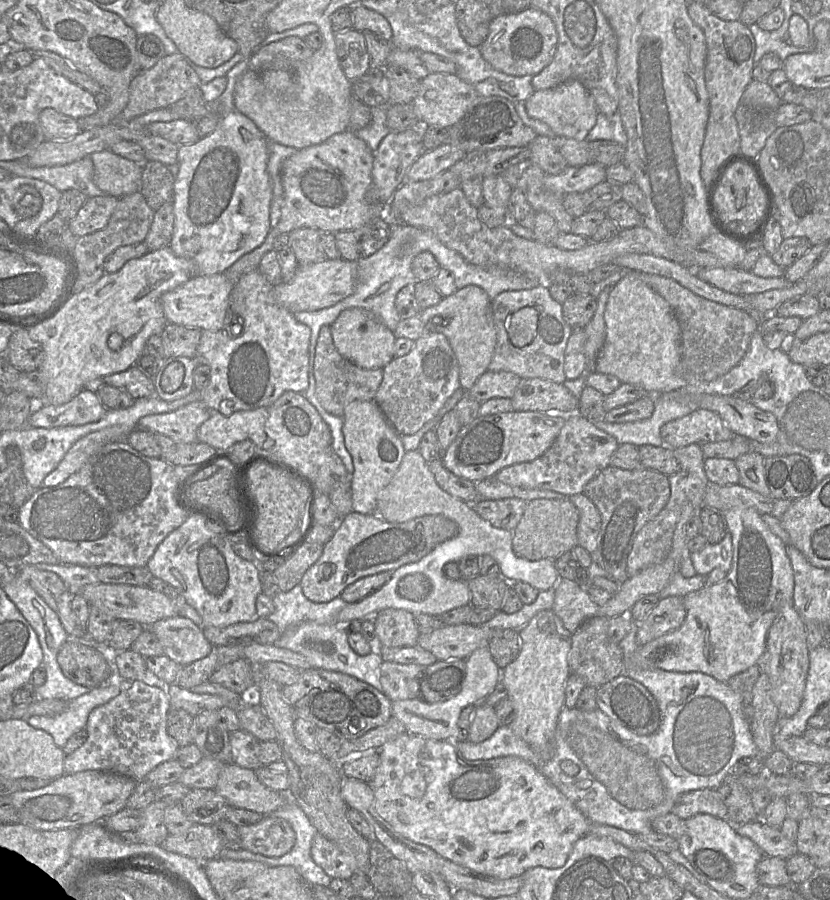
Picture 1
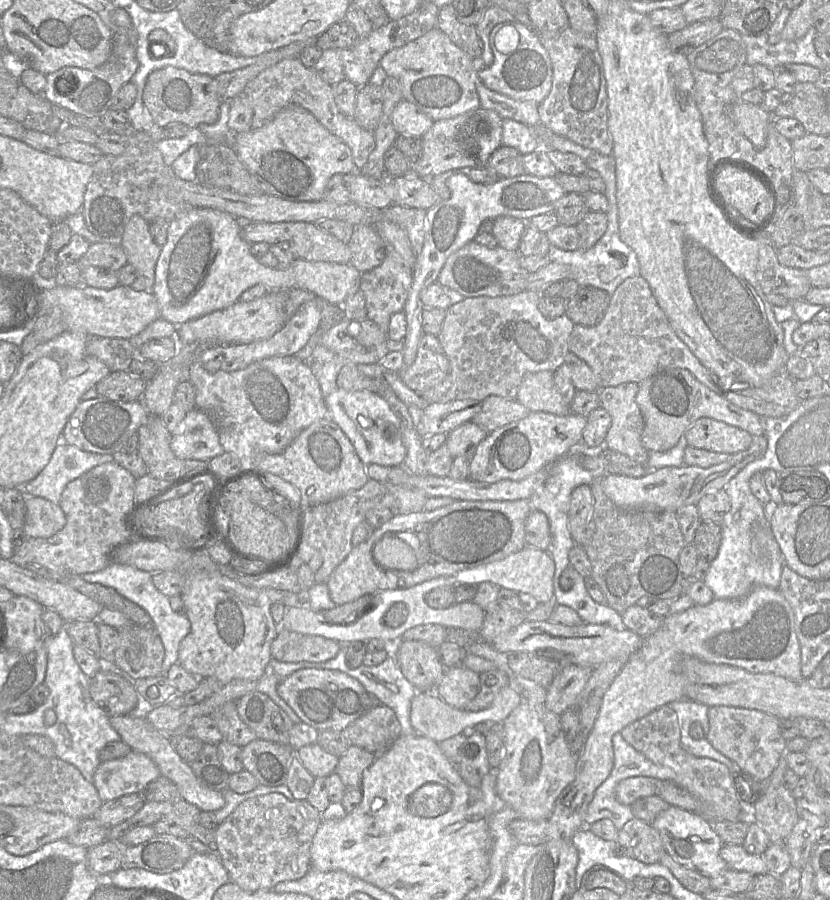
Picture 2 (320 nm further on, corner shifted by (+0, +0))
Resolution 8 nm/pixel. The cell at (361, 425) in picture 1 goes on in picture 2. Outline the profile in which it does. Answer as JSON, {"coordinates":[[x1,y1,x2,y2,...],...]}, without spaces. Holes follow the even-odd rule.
{"coordinates":[[338,388,325,398,328,418,335,422,351,441,362,463,396,467,403,464,406,448,400,434,398,417,388,403,375,392,348,391]]}

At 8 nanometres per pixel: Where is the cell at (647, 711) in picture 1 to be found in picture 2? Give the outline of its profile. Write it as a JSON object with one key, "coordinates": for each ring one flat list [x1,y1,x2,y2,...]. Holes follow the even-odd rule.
{"coordinates":[[664,705,626,726,621,732,624,740,650,761,672,770,671,781,699,800,698,815,711,824,720,821,738,821,747,809,734,786,734,774,724,764,706,757,696,757,681,745,681,731,676,712]]}

